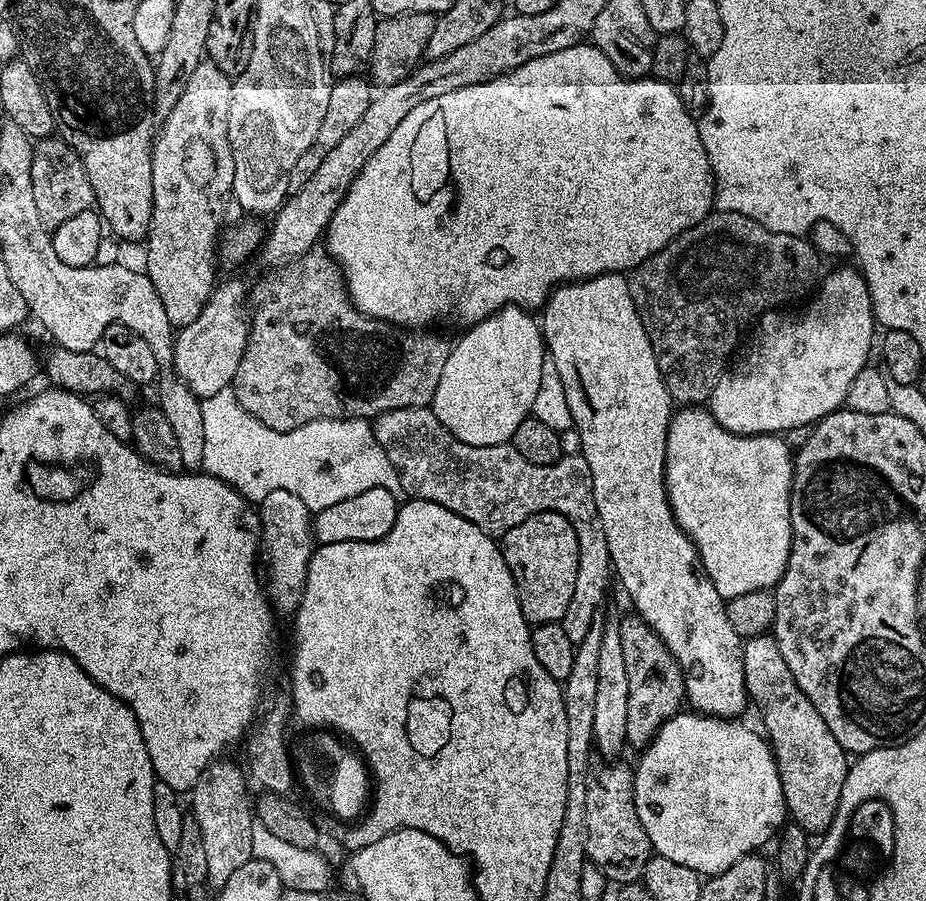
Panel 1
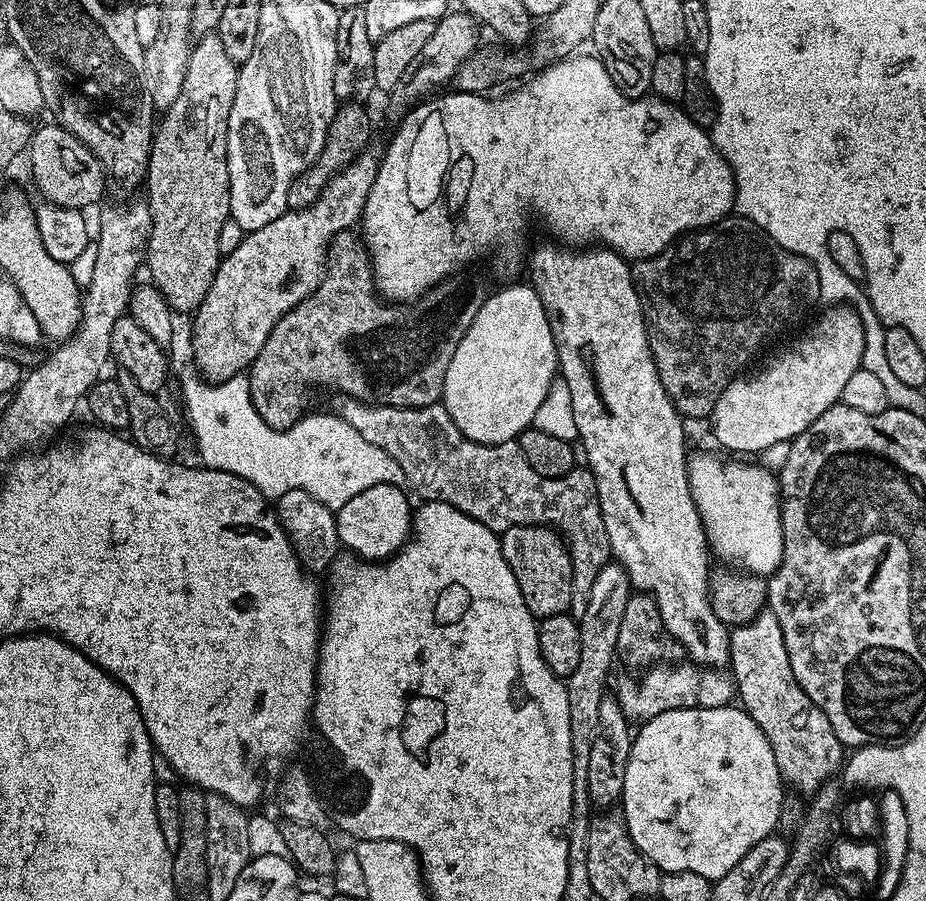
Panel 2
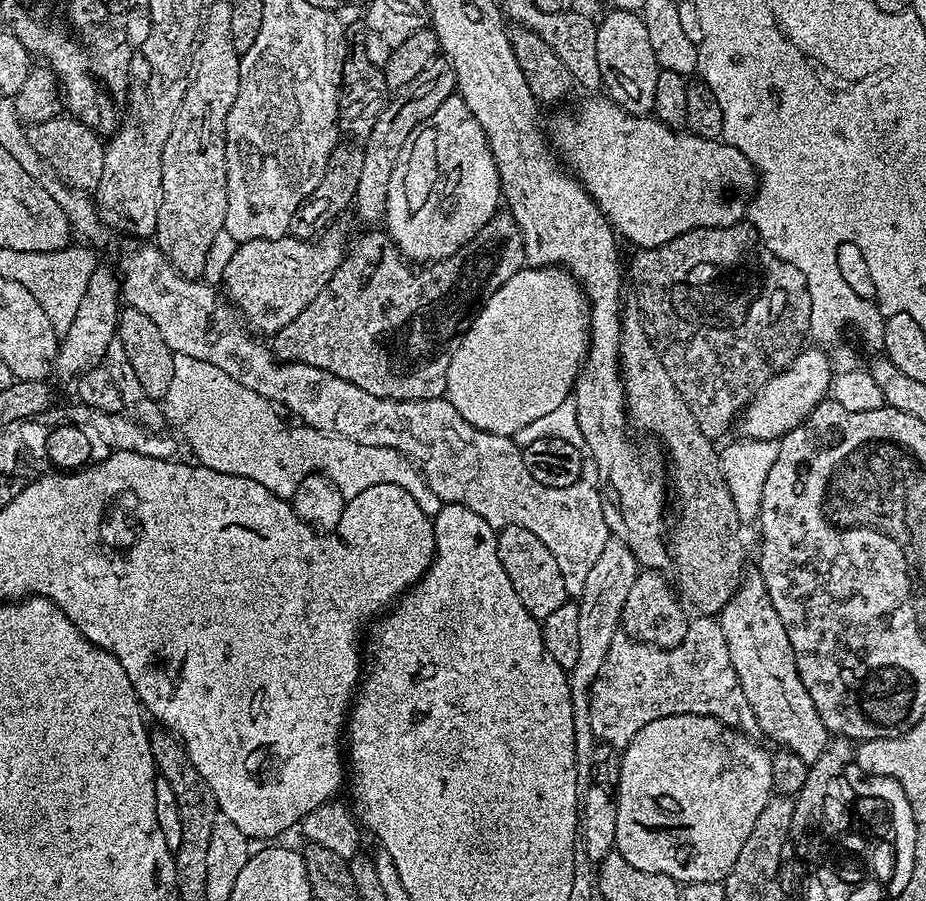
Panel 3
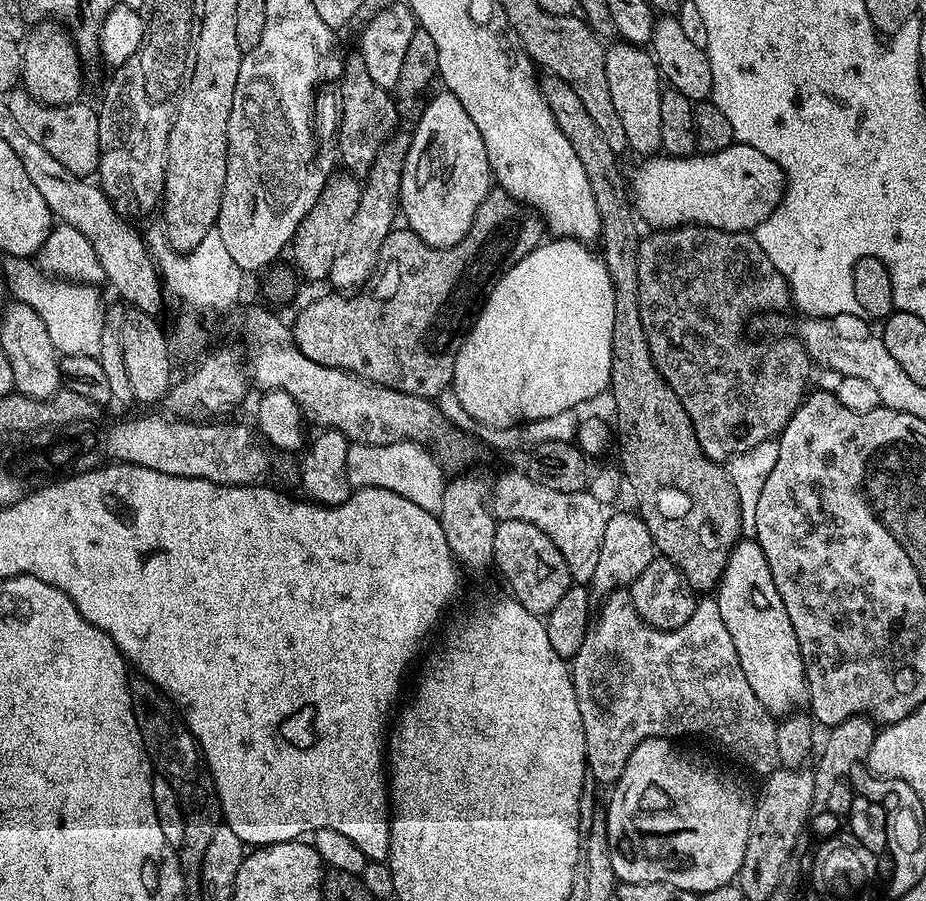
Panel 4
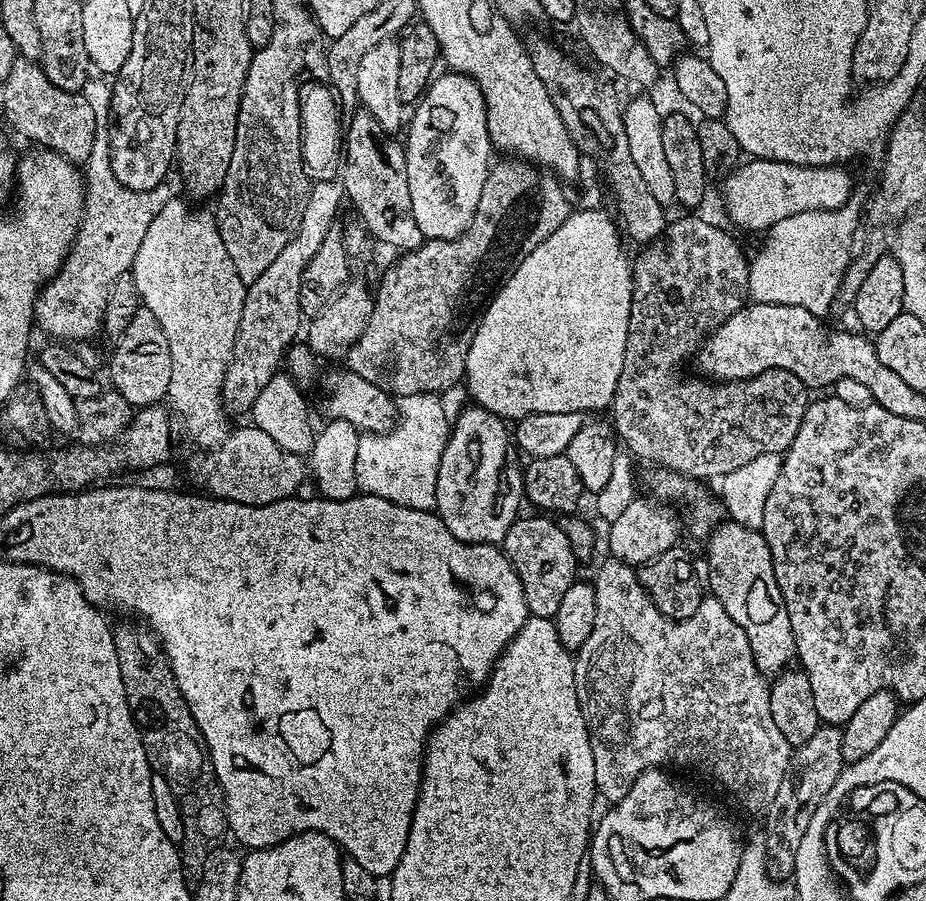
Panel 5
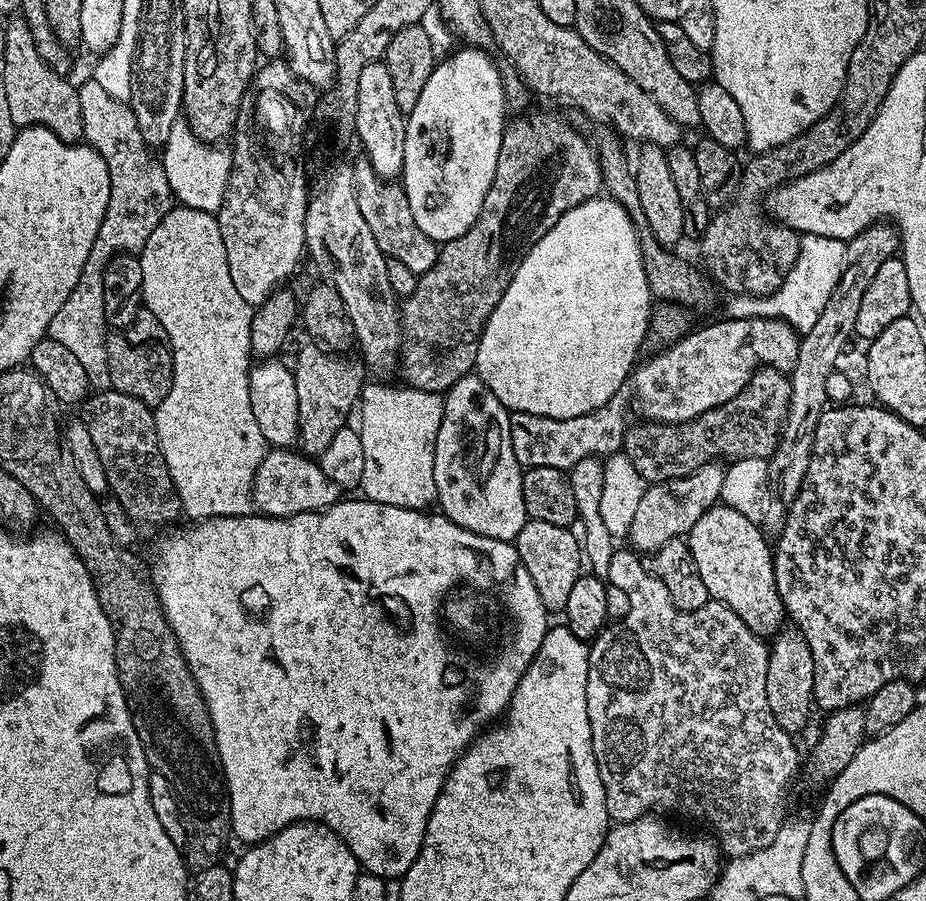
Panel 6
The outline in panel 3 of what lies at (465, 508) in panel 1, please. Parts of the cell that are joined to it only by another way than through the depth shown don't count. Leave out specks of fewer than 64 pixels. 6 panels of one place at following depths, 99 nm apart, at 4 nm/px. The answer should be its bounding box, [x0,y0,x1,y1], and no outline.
[120,242,610,598]

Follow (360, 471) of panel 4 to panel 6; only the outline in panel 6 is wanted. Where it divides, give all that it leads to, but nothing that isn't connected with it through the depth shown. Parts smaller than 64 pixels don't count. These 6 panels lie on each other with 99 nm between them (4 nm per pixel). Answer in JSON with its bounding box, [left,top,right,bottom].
[358,382,434,510]

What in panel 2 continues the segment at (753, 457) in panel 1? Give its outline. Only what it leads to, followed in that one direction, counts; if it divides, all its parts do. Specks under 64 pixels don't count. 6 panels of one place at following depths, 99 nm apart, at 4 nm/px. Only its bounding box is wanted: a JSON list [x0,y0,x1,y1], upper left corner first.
[688,451,784,578]

